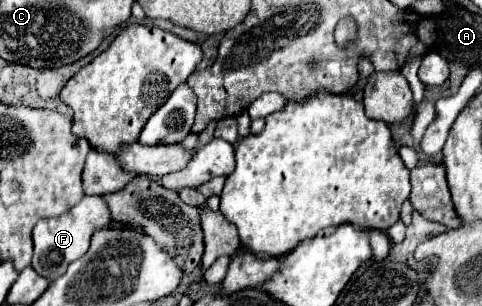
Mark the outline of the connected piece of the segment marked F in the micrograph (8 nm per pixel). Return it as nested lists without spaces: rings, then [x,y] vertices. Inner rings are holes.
[[[83,197],[83,201],[79,205],[75,205],[61,217],[51,217],[51,219],[47,217],[47,219],[37,221],[37,225],[33,227],[35,253],[33,253],[31,267],[39,275],[47,277],[49,281],[61,277],[67,271],[69,261],[75,261],[87,253],[91,235],[97,229],[107,229],[109,225],[111,225],[111,213],[109,213],[109,207],[103,197]]]

